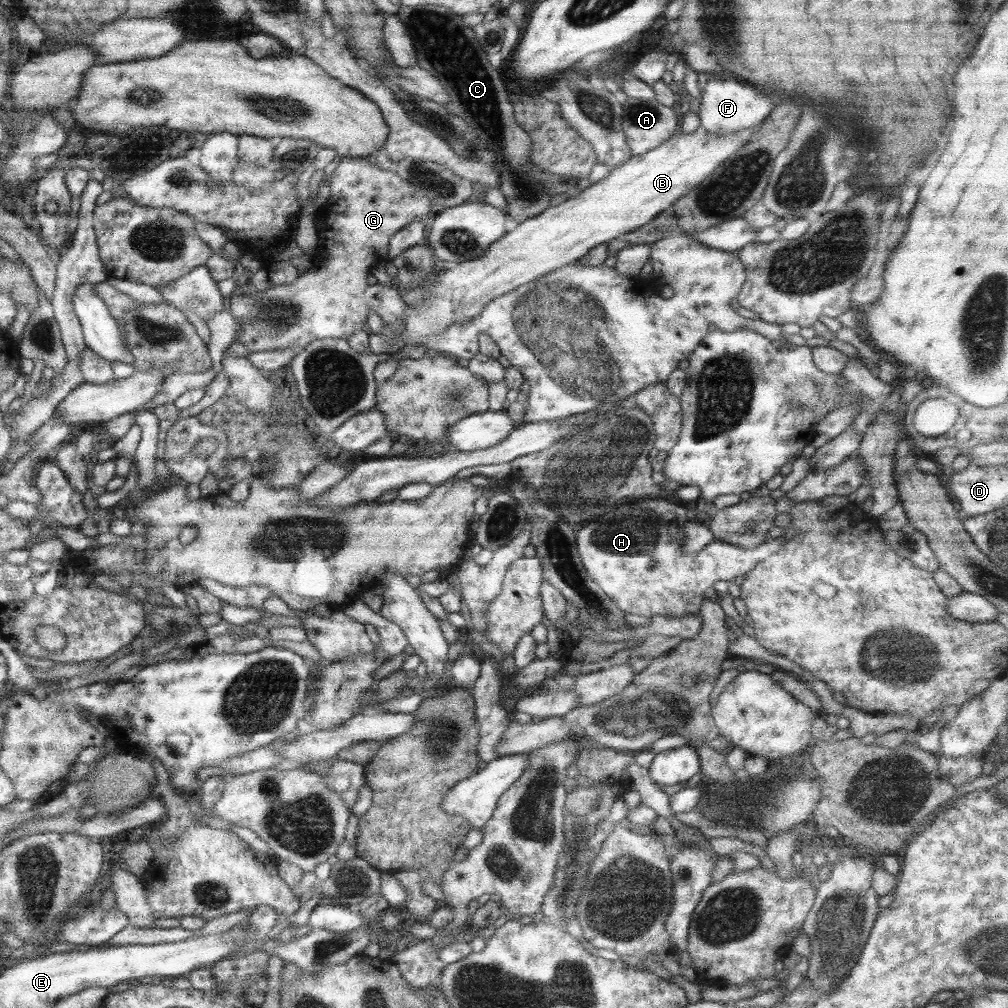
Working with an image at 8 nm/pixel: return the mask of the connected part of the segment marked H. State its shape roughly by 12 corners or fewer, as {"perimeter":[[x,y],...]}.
{"perimeter":[[621,498],[572,525],[623,612],[697,614],[703,592],[783,546],[681,548],[689,506]]}

